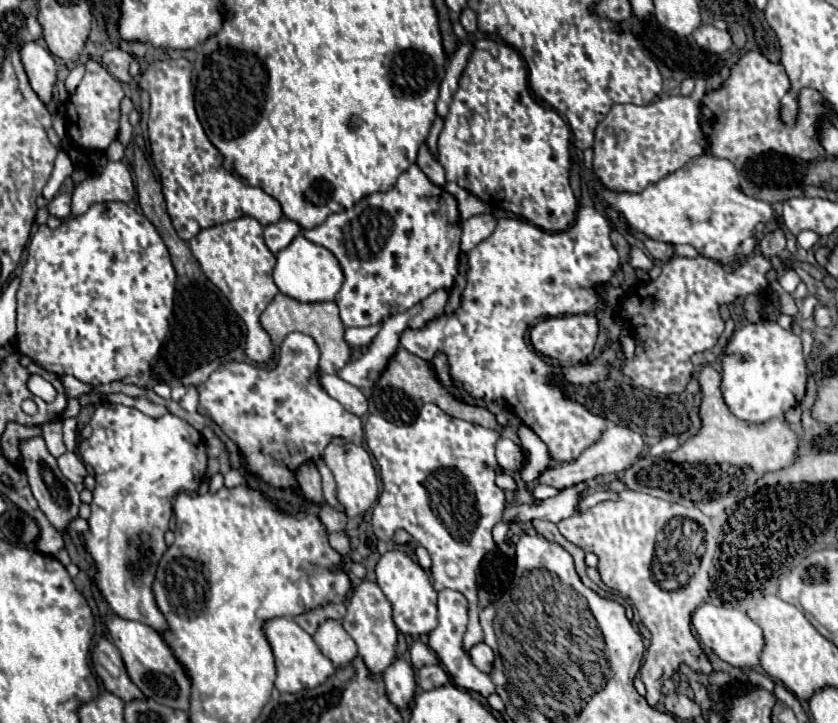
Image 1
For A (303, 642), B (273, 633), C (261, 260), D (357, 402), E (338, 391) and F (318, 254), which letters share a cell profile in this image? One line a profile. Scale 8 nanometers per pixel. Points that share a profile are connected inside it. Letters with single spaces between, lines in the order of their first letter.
A B
C
D E
F

